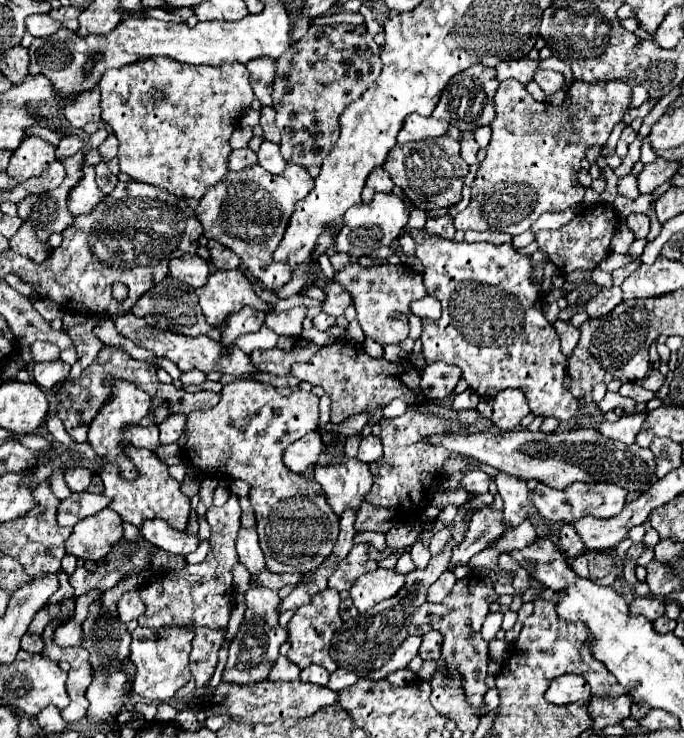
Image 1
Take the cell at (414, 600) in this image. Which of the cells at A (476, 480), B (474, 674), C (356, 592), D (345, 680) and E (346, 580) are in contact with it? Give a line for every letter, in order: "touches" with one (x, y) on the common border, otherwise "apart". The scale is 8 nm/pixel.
A: touches (479, 493)
B: touches (410, 616)
C: touches (387, 598)
D: touches (350, 670)
E: apart

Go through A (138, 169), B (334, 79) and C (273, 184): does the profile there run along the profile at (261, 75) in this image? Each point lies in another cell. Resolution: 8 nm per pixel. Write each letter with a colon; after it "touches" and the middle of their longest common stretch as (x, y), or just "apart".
A: touches (249, 82)
B: touches (271, 83)
C: apart

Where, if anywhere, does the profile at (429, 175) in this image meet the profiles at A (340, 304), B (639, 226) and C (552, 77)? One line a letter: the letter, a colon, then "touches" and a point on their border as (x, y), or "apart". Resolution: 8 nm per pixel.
A: apart
B: apart
C: apart

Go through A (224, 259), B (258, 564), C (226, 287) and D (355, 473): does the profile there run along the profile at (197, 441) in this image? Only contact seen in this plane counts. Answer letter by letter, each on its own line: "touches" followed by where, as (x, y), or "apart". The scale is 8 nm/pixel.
A: apart
B: touches (260, 547)
C: apart
D: touches (326, 499)

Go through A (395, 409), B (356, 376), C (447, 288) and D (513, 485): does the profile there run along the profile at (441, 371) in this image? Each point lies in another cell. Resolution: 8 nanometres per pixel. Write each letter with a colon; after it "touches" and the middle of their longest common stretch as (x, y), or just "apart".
A: apart
B: touches (421, 388)
C: touches (448, 364)
D: apart

